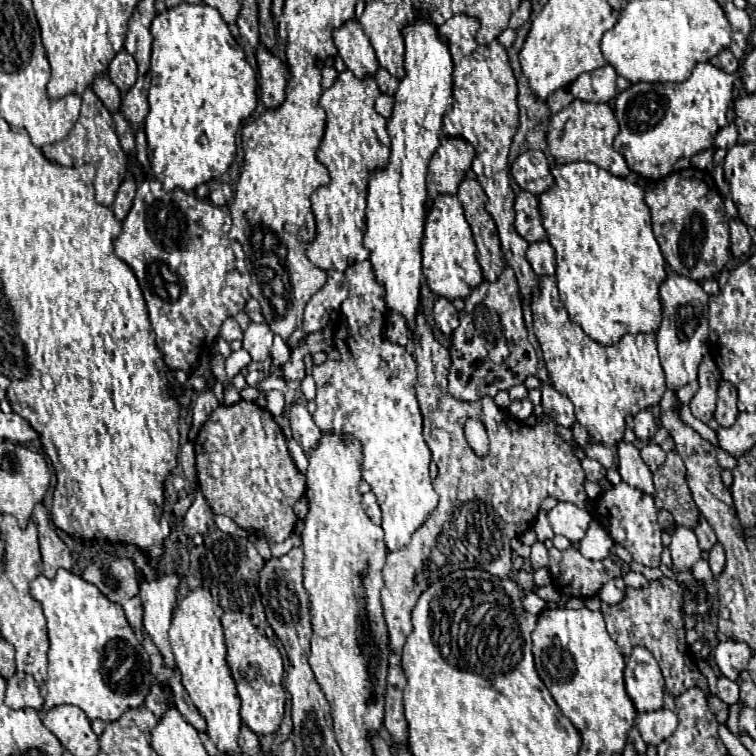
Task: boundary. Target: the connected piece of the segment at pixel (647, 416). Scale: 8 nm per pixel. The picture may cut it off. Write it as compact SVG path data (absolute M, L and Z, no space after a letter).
M640 410L634 416L634 434L636 434L636 438L640 438L640 440L652 440L654 434L656 434L656 430L658 430L656 420L654 420L654 416L648 410Z

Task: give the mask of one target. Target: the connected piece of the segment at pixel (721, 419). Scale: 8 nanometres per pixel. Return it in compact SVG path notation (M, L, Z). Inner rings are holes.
M720 380L718 386L718 404L716 404L716 412L714 418L718 420L720 426L732 426L736 416L738 416L738 408L736 408L736 388L734 384L730 384L728 380Z

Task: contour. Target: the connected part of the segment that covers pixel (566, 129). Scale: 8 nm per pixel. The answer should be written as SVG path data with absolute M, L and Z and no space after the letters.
M574 100L568 108L560 110L558 114L550 118L546 142L548 142L548 152L552 154L556 164L586 160L586 162L596 164L598 168L608 170L614 176L626 178L630 174L626 160L612 146L612 140L616 134L618 134L618 122L608 104L590 104L590 102Z

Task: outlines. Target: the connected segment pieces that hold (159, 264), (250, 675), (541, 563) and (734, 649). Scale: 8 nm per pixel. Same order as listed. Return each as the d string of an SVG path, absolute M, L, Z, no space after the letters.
M148 180L140 184L134 204L122 222L122 232L114 240L116 256L122 258L138 278L150 312L150 322L156 332L158 350L162 352L166 366L172 370L180 368L190 372L200 356L212 348L222 322L230 316L236 316L250 298L246 255L237 241L228 240L226 222L230 222L230 218L218 206L180 188L166 192L158 180Z
M224 612L222 626L226 642L226 662L242 700L240 718L256 736L272 734L280 728L285 712L286 691L282 686L284 666L281 653L266 636L258 634L250 616L242 612Z
M536 542L536 544L532 546L530 564L532 564L532 568L534 568L534 570L548 566L548 550L546 550L546 546L544 546L542 542Z
M736 640L718 642L714 650L714 662L718 664L720 672L730 680L736 680L738 674L748 666L750 656L752 656L752 650L748 648L748 644L742 644Z

